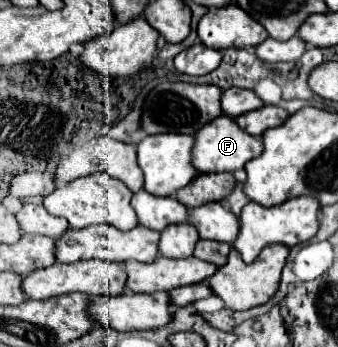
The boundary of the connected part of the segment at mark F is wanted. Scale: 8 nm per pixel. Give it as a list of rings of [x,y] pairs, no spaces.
[[[221,115],[219,119],[207,123],[207,127],[195,133],[193,165],[199,173],[233,173],[237,169],[243,169],[247,161],[259,157],[259,153],[263,153],[261,139],[249,135],[233,119]]]

